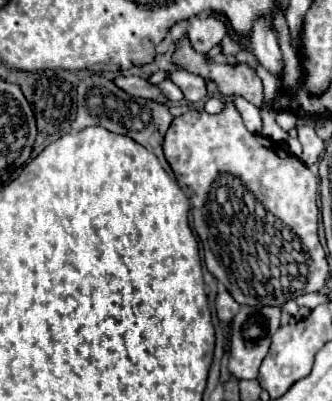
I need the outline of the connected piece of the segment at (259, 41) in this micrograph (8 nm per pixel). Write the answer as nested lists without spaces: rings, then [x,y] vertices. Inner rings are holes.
[[[257,18],[251,28],[251,46],[255,50],[257,60],[275,76],[281,74],[283,70],[283,60],[281,60],[281,50],[277,44],[277,36],[269,24],[267,18]]]

